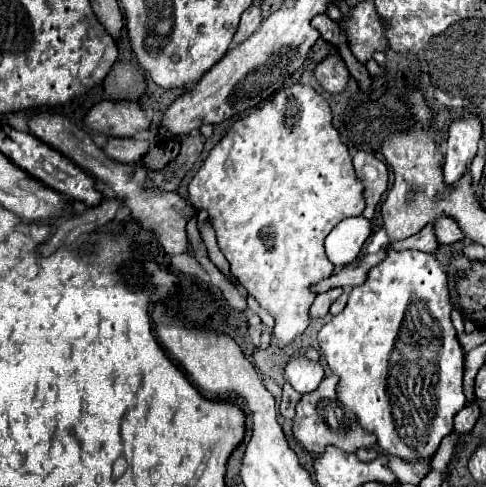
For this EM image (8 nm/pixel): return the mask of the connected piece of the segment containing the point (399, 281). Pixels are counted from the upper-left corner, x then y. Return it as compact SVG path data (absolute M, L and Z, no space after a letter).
M389 244L385 246L385 252L387 252L387 256L377 266L373 266L369 270L367 280L361 286L355 286L351 290L347 306L343 308L343 312L339 312L337 316L333 316L331 322L327 322L321 328L321 332L319 332L319 346L321 346L321 352L327 358L329 368L341 378L341 382L339 382L339 400L357 414L359 424L367 432L371 432L371 434L377 436L379 450L385 452L385 454L389 454L389 456L401 456L405 460L415 460L415 458L425 460L425 458L433 456L437 452L441 440L453 432L453 418L467 404L465 394L463 394L463 350L461 350L461 344L457 340L455 326L451 322L451 304L449 304L449 290L447 290L447 274L443 272L443 268L437 262L437 258L433 254L419 252L419 250L401 250L399 252L399 250L389 248Z

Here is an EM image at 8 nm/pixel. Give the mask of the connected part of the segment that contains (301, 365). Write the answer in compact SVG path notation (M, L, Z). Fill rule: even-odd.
M295 356L285 364L285 380L299 392L311 394L323 380L325 372L319 362L311 362L307 356Z

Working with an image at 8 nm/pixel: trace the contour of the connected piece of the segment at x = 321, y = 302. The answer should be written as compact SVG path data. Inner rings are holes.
M333 288L333 290L325 292L325 294L319 294L319 296L315 298L313 306L311 306L311 316L313 316L313 318L315 318L315 316L325 316L325 314L329 312L329 306L331 306L341 294L343 294L343 288Z

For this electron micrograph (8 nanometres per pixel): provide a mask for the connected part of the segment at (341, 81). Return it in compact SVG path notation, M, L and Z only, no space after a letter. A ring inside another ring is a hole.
M335 52L325 62L321 62L315 68L315 76L321 82L323 90L329 92L329 94L343 92L345 86L347 86L347 80L349 80L349 72L347 72L343 60L339 58L339 52Z

